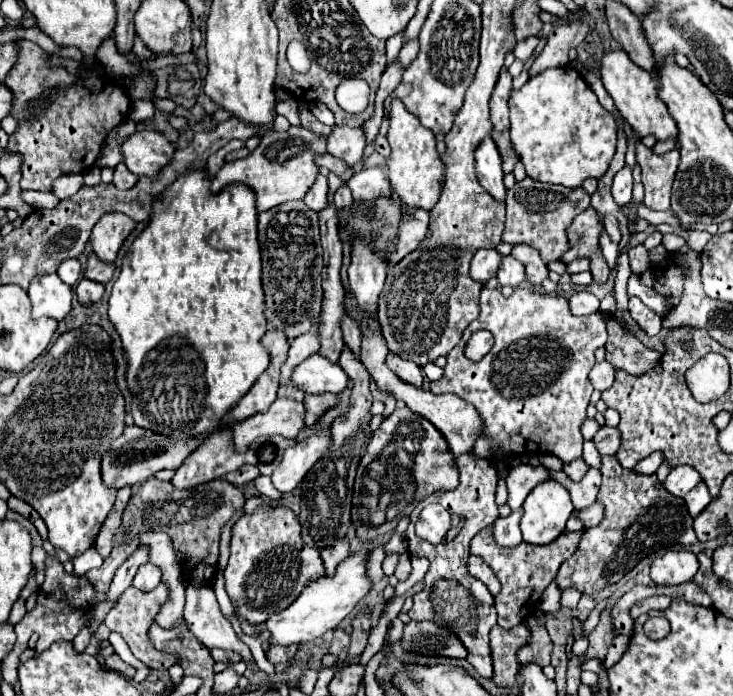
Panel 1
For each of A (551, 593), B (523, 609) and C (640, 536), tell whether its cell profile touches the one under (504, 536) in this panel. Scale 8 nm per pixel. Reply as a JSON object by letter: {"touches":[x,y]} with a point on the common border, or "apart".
{"A":"apart","B":{"touches":[501,545]},"C":"apart"}

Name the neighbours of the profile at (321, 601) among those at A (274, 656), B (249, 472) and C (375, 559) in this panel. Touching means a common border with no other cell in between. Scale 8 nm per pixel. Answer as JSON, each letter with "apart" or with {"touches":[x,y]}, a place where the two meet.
{"A":{"touches":[286,645]},"B":"apart","C":{"touches":[365,569]}}

